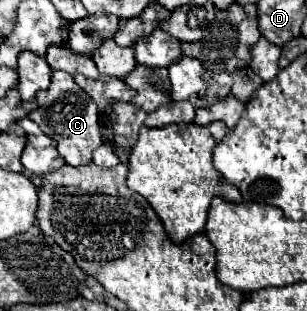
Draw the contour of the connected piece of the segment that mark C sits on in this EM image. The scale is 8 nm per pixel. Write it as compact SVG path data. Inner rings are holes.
M55 71L51 77L51 85L45 91L37 93L39 109L29 113L29 119L35 121L43 133L57 141L57 151L69 165L89 165L93 161L93 151L101 145L99 133L99 111L97 105L79 89L73 81L73 75Z

